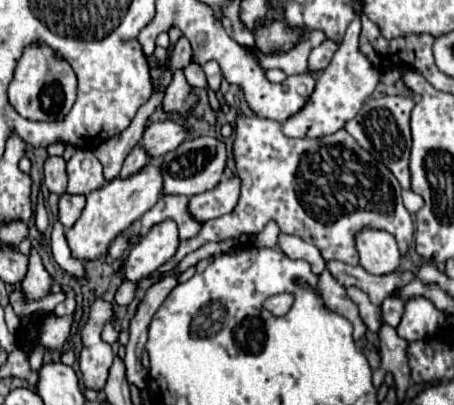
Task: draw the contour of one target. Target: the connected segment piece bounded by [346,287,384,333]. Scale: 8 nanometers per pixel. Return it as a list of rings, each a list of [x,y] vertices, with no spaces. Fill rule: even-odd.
[[[348,287],[348,297],[360,307],[360,317],[364,321],[364,325],[368,327],[368,331],[372,333],[378,333],[380,327],[382,327],[382,309],[378,305],[374,305],[370,301],[370,297],[366,297],[364,291],[360,291],[358,287]]]

